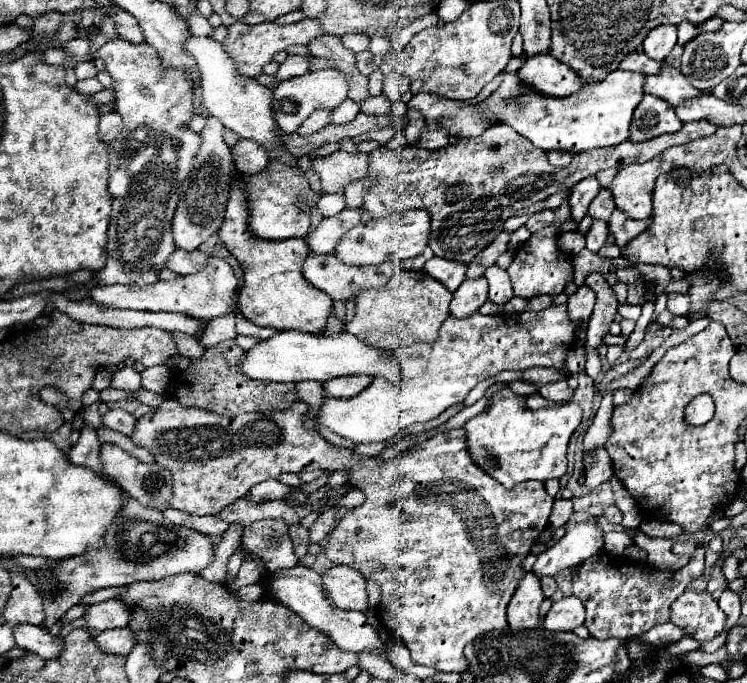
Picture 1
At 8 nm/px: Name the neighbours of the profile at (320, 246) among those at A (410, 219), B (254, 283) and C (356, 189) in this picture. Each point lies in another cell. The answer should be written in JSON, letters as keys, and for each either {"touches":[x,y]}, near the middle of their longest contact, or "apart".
{"A":{"touches":[344,234]},"B":{"touches":[308,245]},"C":{"touches":[353,207]}}

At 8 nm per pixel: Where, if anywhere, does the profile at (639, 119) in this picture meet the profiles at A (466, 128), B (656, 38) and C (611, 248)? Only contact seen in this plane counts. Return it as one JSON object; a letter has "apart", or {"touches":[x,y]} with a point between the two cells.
{"A":{"touches":[632,117]},"B":"apart","C":"apart"}

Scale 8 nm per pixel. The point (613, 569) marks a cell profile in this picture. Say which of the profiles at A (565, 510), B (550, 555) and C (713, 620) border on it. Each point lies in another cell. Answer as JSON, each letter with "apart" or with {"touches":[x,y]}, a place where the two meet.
{"A":"apart","B":{"touches":[589,558]},"C":{"touches":[672,603]}}

